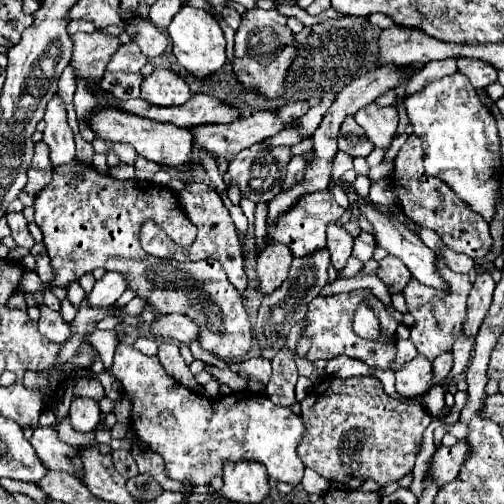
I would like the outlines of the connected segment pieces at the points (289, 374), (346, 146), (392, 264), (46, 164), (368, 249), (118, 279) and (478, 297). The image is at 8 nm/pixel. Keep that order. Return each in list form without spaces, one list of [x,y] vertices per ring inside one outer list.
[[[284,346],[284,350],[280,350],[280,354],[272,358],[272,378],[266,386],[268,398],[276,404],[292,406],[296,402],[294,396],[296,380],[298,380],[298,370],[292,360],[292,352],[288,350],[288,346]]]
[[[346,116],[340,132],[338,132],[338,150],[358,158],[358,156],[368,156],[372,152],[372,144],[368,142],[368,138],[364,138],[364,130],[360,130],[360,126],[356,124],[356,120],[352,116]]]
[[[386,256],[384,260],[380,260],[378,278],[382,278],[386,286],[392,286],[394,292],[402,292],[402,288],[408,284],[412,274],[404,266],[404,262],[400,262],[396,256]]]
[[[44,140],[34,144],[34,158],[28,168],[28,184],[24,186],[24,192],[30,196],[36,196],[48,182],[52,180],[52,164],[48,158],[48,144]]]
[[[362,230],[362,232],[354,238],[352,258],[358,258],[360,262],[368,262],[368,260],[372,260],[374,250],[376,250],[376,244],[374,244],[372,234],[368,234],[368,232],[364,232],[364,230]]]
[[[106,272],[106,276],[94,284],[86,302],[92,308],[110,308],[124,290],[126,290],[126,282],[122,274]]]
[[[484,270],[476,276],[476,282],[472,284],[472,290],[468,294],[468,316],[464,322],[464,334],[466,336],[476,336],[488,306],[492,302],[492,292],[494,292],[496,282],[492,280],[492,272]]]

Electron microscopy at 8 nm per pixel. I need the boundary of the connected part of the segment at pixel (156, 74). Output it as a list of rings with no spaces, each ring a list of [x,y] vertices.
[[[156,68],[150,76],[144,78],[140,86],[140,96],[146,102],[154,102],[158,106],[174,106],[188,102],[192,98],[192,92],[184,78],[176,72]]]

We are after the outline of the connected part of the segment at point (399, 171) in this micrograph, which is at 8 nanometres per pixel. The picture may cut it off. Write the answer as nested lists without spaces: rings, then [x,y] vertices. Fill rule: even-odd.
[[[416,134],[408,136],[408,140],[404,142],[404,146],[400,148],[400,152],[394,160],[392,184],[394,184],[394,190],[398,194],[404,214],[408,218],[412,218],[414,222],[418,222],[420,226],[432,228],[450,250],[466,254],[472,260],[480,260],[488,254],[488,250],[492,246],[488,222],[484,222],[484,218],[480,214],[476,214],[464,200],[460,200],[458,194],[450,186],[444,186],[444,182],[440,182],[440,178],[428,178],[428,174],[424,174],[422,146],[420,146],[420,138],[416,138]],[[416,154],[420,154],[420,164],[416,160]]]

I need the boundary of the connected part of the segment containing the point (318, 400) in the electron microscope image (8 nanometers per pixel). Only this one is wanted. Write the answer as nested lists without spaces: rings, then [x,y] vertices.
[[[352,376],[352,378],[324,378],[312,386],[308,396],[300,402],[302,406],[302,422],[304,422],[304,438],[298,446],[298,456],[304,466],[318,472],[322,478],[330,482],[346,484],[352,478],[374,480],[380,488],[398,482],[402,476],[412,472],[426,426],[432,422],[432,414],[426,410],[422,400],[428,392],[406,398],[404,402],[392,398],[384,392],[382,382],[374,376]]]

